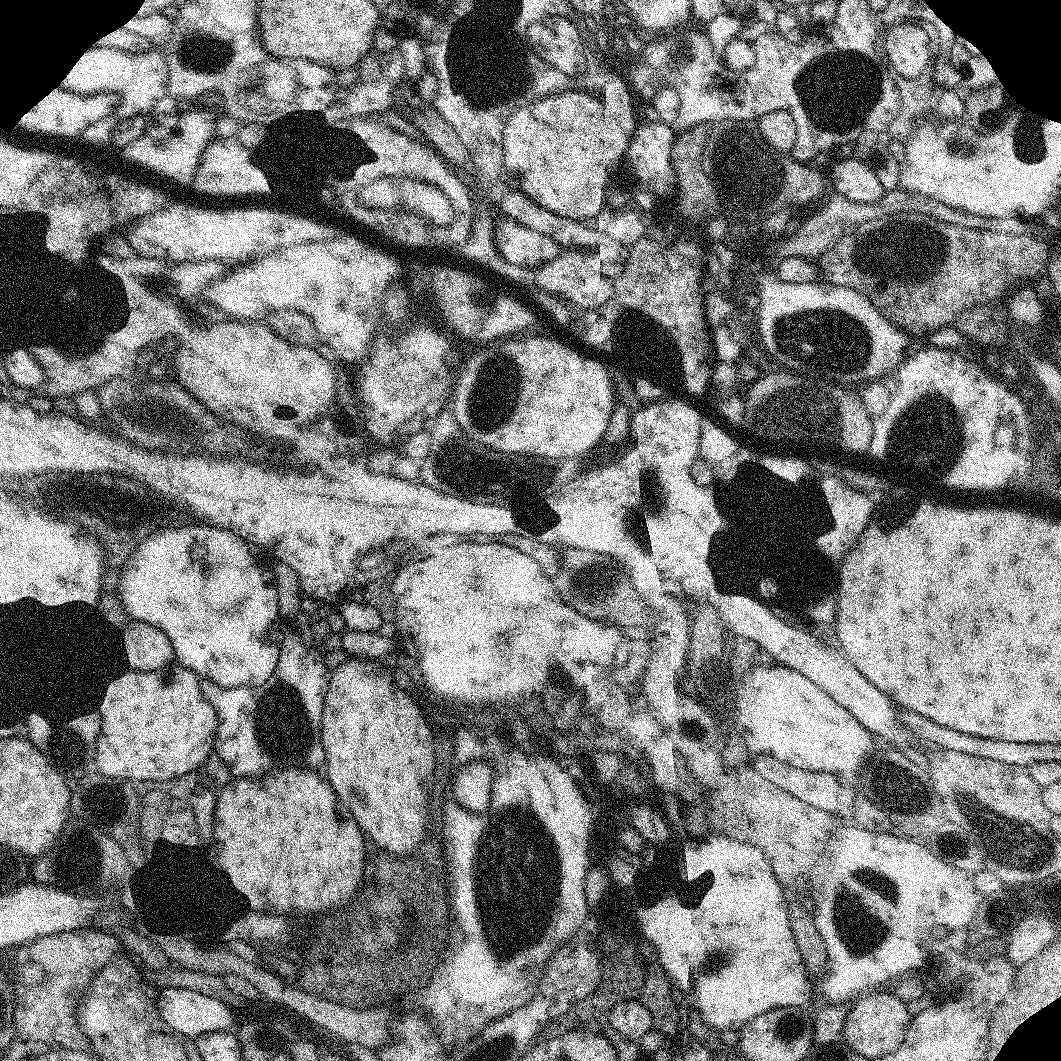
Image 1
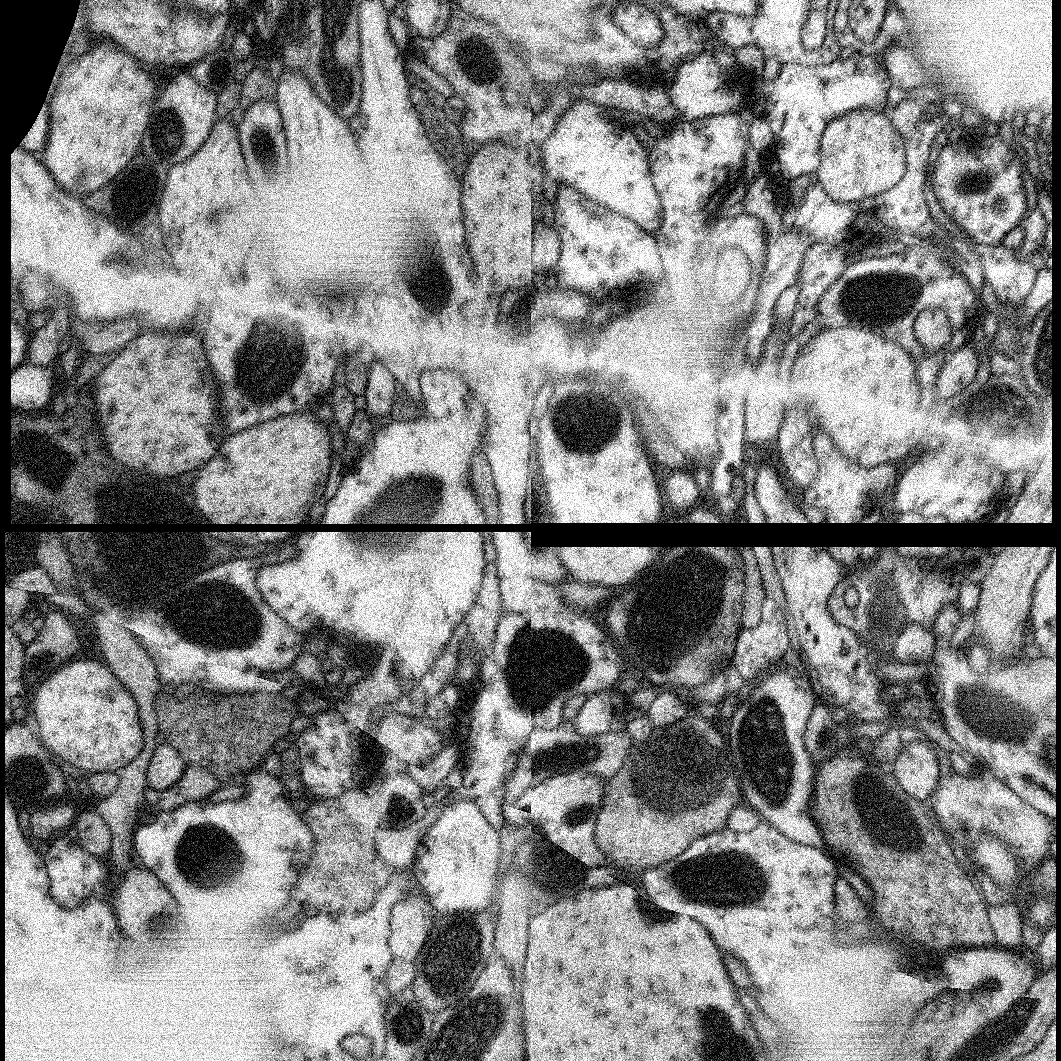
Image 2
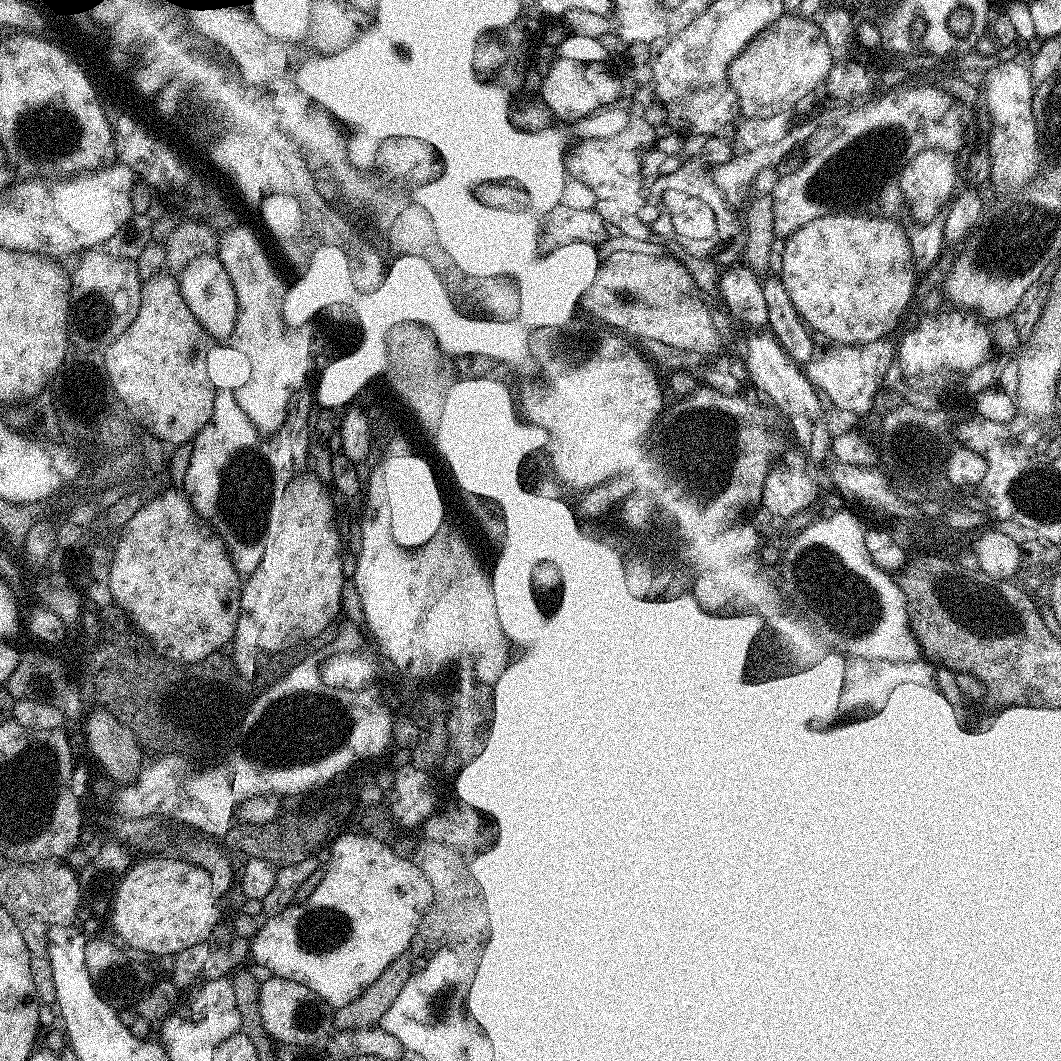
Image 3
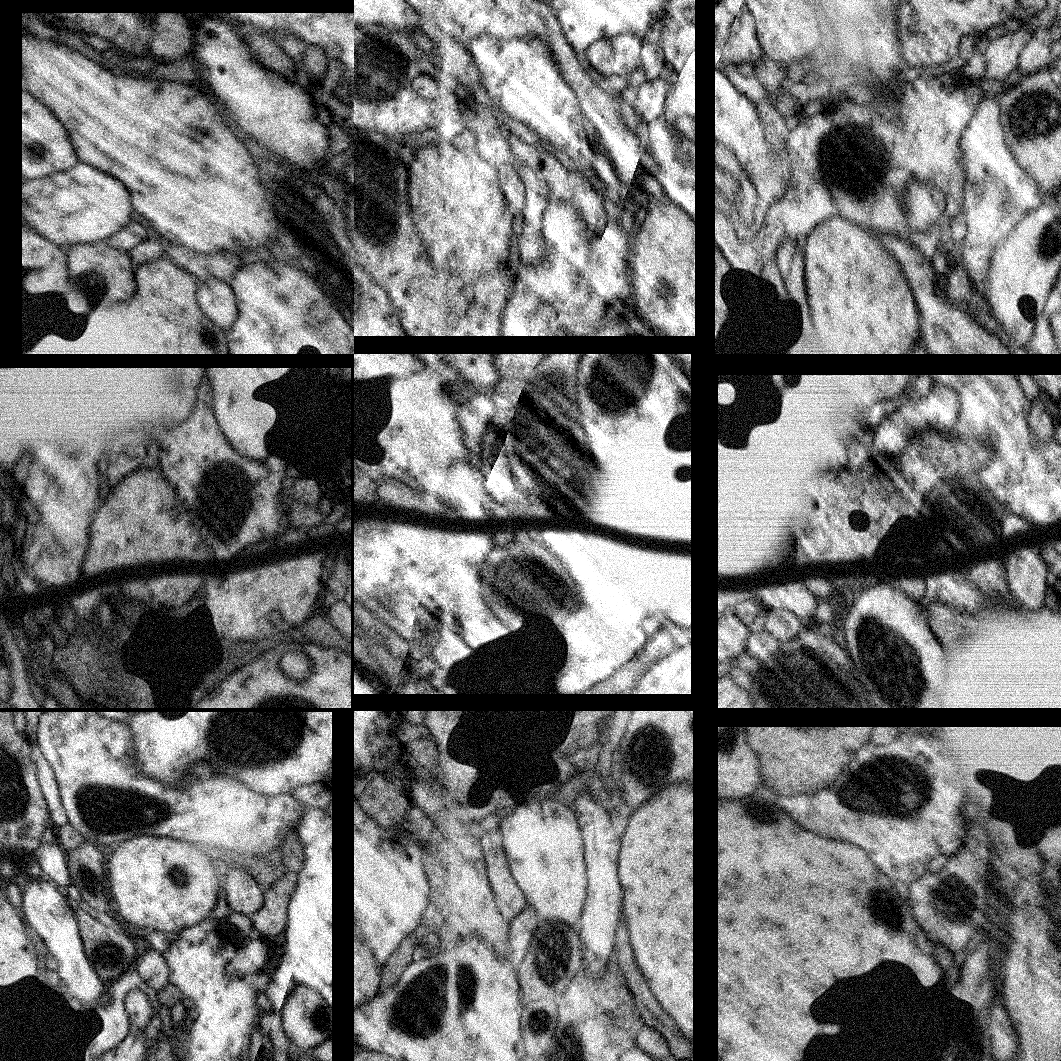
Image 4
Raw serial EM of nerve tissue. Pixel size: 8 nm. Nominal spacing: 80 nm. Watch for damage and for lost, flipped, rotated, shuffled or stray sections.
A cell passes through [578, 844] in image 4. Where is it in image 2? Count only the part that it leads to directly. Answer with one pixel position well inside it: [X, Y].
[458, 865]

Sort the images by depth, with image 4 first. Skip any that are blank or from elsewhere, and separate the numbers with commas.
4, 1, 3, 2

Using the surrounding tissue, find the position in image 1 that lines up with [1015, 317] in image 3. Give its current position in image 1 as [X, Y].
[696, 4]

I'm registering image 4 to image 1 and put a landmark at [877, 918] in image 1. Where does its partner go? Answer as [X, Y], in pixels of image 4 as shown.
[440, 1014]

